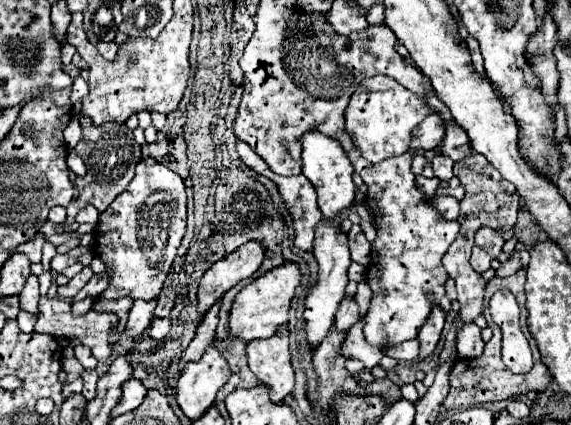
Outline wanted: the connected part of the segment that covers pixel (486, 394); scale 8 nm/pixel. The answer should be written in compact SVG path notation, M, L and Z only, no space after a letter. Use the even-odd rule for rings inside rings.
M484 307L484 317L488 319L488 327L494 331L494 337L484 345L484 353L480 357L474 357L470 361L462 361L456 359L454 369L450 371L450 391L444 399L444 407L446 409L470 409L472 405L480 405L480 403L496 403L496 401L504 401L504 399L514 399L520 395L526 395L528 391L536 391L542 393L546 391L548 383L552 381L552 375L548 371L548 367L540 361L540 353L536 349L536 343L528 331L528 327L524 325L522 333L526 335L526 339L530 341L530 347L534 351L534 371L530 371L528 375L514 375L506 369L506 365L502 365L502 357L500 357L500 329L494 325L494 321L488 315L488 307Z

